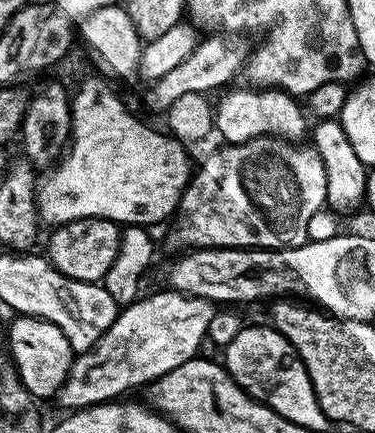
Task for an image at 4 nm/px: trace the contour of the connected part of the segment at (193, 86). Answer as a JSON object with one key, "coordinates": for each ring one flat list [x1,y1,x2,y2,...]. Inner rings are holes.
{"coordinates":[[212,33,204,38,197,42,190,57,186,57,186,61,182,61,182,65,170,69,170,73,166,73,166,77,157,79,151,84,152,92,149,93,148,99,160,110,160,113,167,113,174,101,186,93,213,93,212,91,216,90,219,92,231,84,228,82,235,75,239,76,243,72,250,54,250,46,248,47,247,41,244,40,247,38,225,37,220,33]]}

